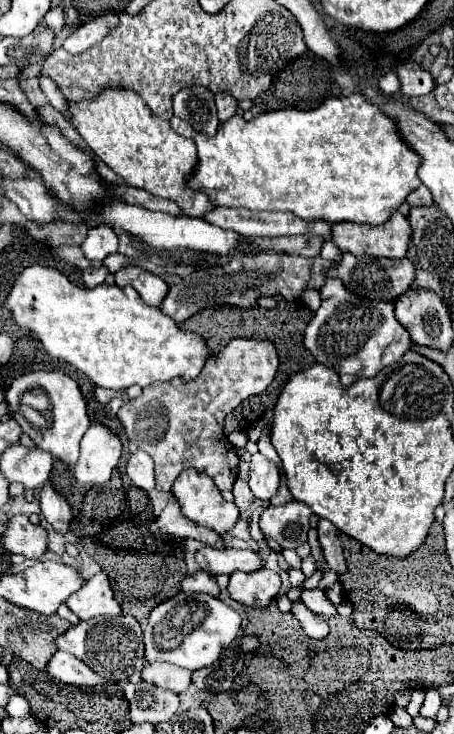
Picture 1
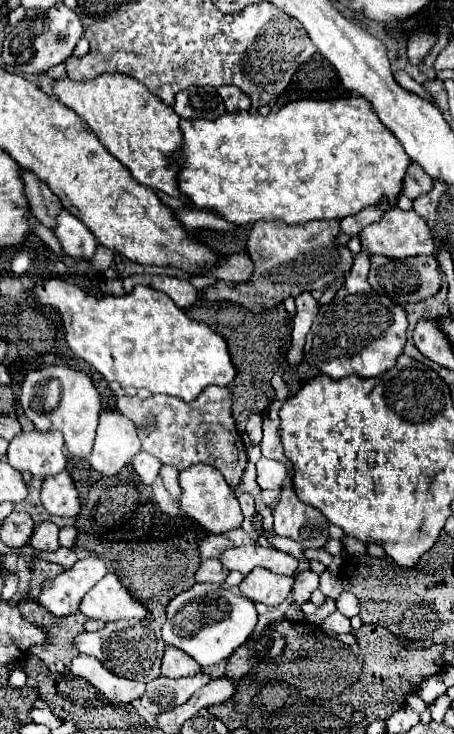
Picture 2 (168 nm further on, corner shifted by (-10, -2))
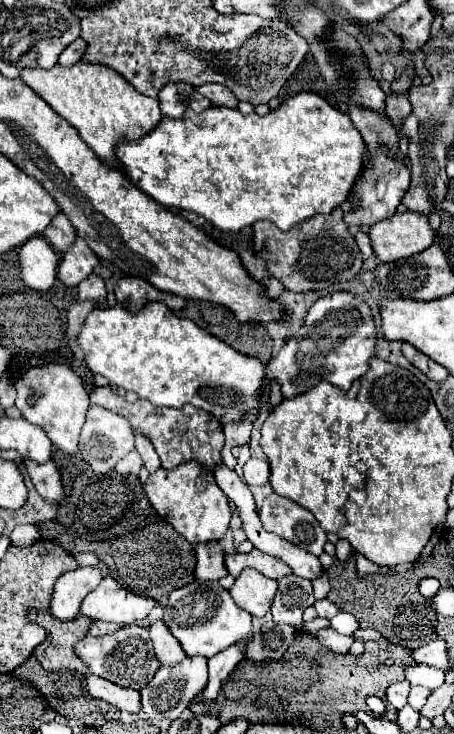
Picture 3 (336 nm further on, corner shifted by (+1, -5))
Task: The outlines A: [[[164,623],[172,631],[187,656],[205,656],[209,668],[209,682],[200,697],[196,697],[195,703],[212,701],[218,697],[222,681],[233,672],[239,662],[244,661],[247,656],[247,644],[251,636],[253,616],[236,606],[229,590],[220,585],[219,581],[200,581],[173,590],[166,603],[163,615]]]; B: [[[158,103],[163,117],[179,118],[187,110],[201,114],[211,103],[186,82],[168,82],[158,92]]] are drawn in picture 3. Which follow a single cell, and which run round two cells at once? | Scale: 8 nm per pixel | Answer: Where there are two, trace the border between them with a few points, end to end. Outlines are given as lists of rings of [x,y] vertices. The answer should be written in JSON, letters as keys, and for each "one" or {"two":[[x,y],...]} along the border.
{"A":{"two":[[248,639],[239,639],[224,649],[220,649],[207,659]]},"B":"one"}

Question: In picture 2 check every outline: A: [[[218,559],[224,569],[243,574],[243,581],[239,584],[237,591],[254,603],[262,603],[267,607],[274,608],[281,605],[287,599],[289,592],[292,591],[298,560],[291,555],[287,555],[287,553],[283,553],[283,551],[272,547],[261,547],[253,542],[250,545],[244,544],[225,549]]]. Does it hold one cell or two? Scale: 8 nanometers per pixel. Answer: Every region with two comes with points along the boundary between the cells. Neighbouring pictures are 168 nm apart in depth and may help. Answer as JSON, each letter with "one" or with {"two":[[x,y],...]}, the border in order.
{"A":{"two":[[244,576],[256,567],[264,567],[278,574],[293,576]]}}

